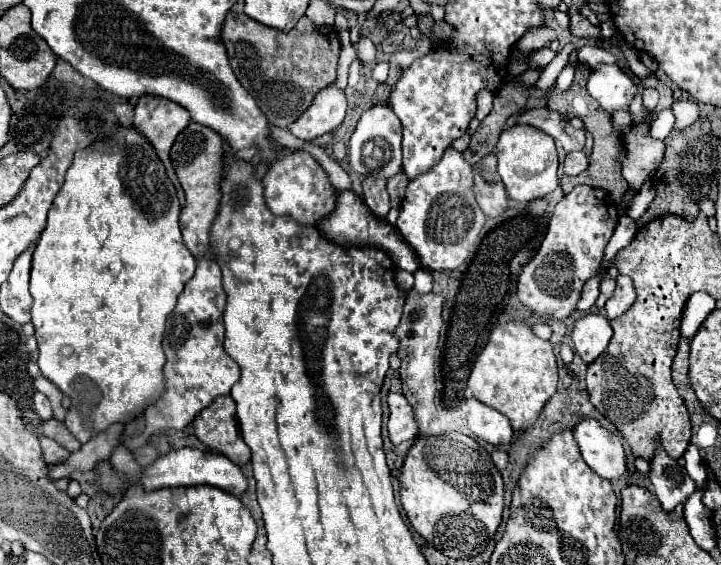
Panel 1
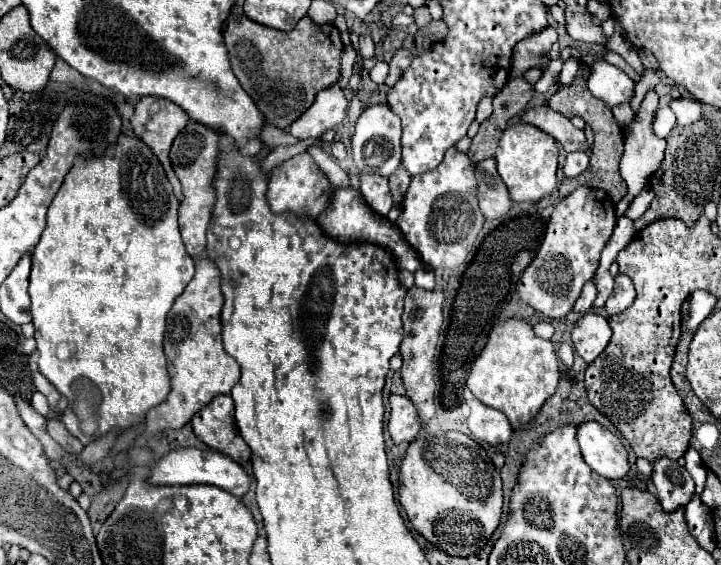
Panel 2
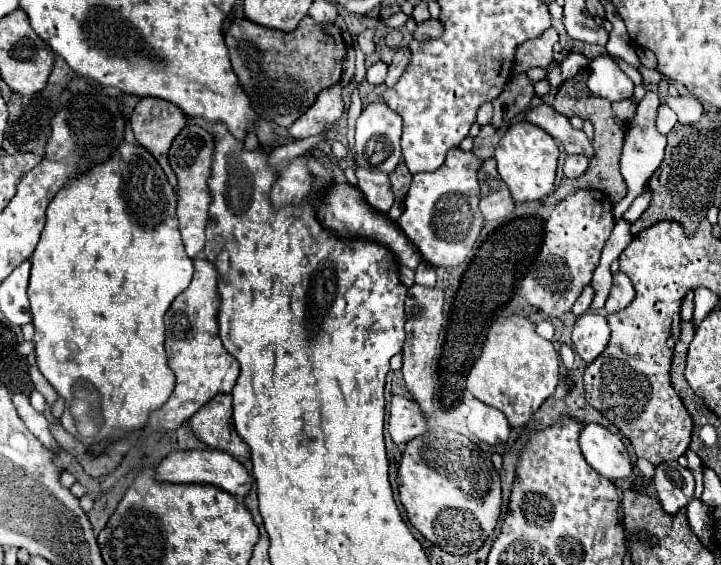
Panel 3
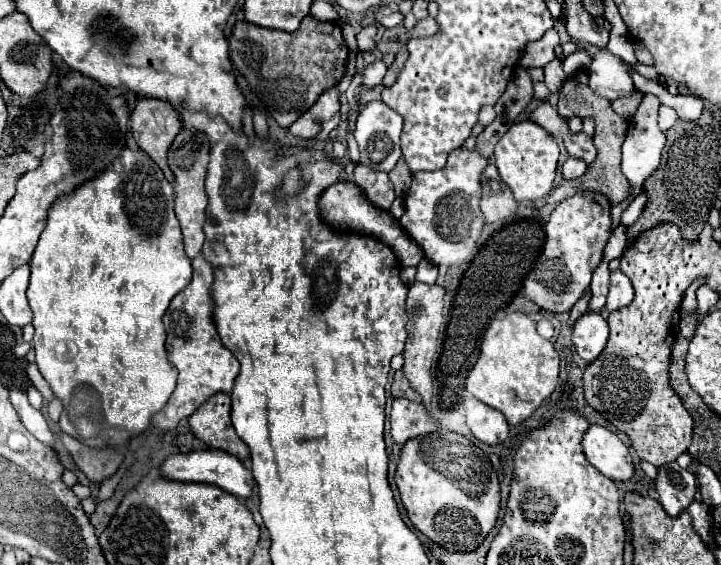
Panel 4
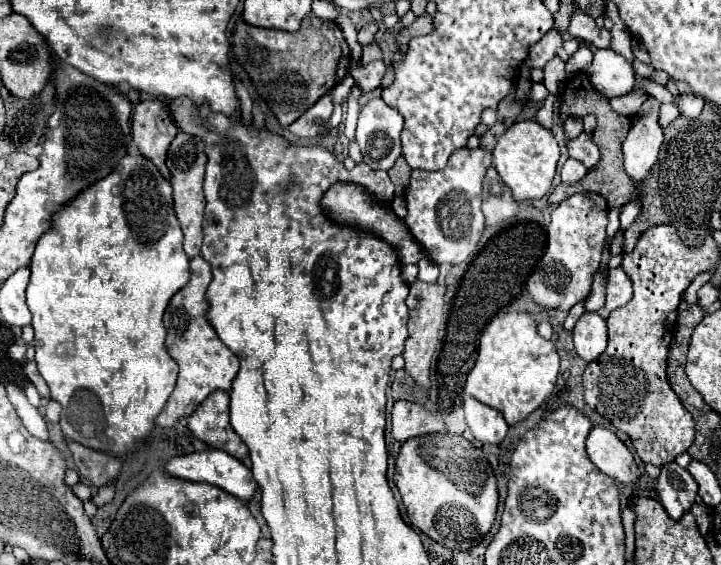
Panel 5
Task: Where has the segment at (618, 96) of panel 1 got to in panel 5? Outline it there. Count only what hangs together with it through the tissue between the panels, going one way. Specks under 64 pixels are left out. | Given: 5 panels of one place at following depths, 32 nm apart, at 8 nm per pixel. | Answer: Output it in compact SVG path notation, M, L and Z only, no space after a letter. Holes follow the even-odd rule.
M596 50L588 78L593 89L606 98L624 96L634 88L632 64L612 50Z

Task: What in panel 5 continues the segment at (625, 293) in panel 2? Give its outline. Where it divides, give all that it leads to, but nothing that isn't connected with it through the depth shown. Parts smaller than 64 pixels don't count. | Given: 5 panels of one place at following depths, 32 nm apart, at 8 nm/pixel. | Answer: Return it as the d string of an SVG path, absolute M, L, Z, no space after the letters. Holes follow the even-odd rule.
M622 268L610 270L608 274L608 292L606 292L606 310L616 310L624 304L628 304L628 300L632 300L632 284L630 278L626 276L626 272Z

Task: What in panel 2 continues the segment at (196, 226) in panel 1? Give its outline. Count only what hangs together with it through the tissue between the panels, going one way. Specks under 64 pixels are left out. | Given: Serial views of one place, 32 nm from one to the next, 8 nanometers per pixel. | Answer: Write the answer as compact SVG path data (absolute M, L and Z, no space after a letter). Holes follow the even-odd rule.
M190 122L176 136L172 150L170 150L172 168L182 184L182 194L184 194L184 200L182 200L180 212L178 212L180 232L182 232L186 250L192 258L202 256L204 248L206 248L206 230L208 230L208 224L212 218L212 208L216 204L216 190L212 188L212 184L216 178L218 154L220 154L220 136L214 130L210 130L198 122Z

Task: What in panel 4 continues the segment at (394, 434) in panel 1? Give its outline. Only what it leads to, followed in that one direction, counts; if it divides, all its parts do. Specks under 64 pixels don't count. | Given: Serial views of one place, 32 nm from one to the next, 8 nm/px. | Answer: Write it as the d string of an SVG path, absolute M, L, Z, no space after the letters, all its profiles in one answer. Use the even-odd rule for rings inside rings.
M394 398L390 412L390 434L396 444L404 444L410 438L428 434L436 428L436 422L418 402L406 398Z

